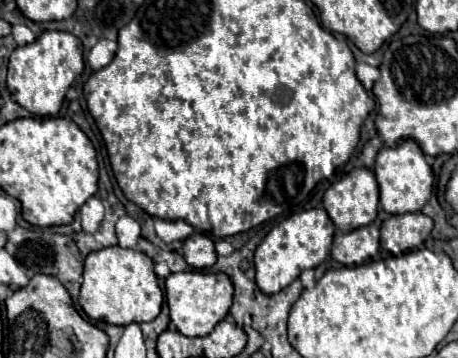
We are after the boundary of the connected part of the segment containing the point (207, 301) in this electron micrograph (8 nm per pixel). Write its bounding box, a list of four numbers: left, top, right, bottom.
[165,273,233,337]

